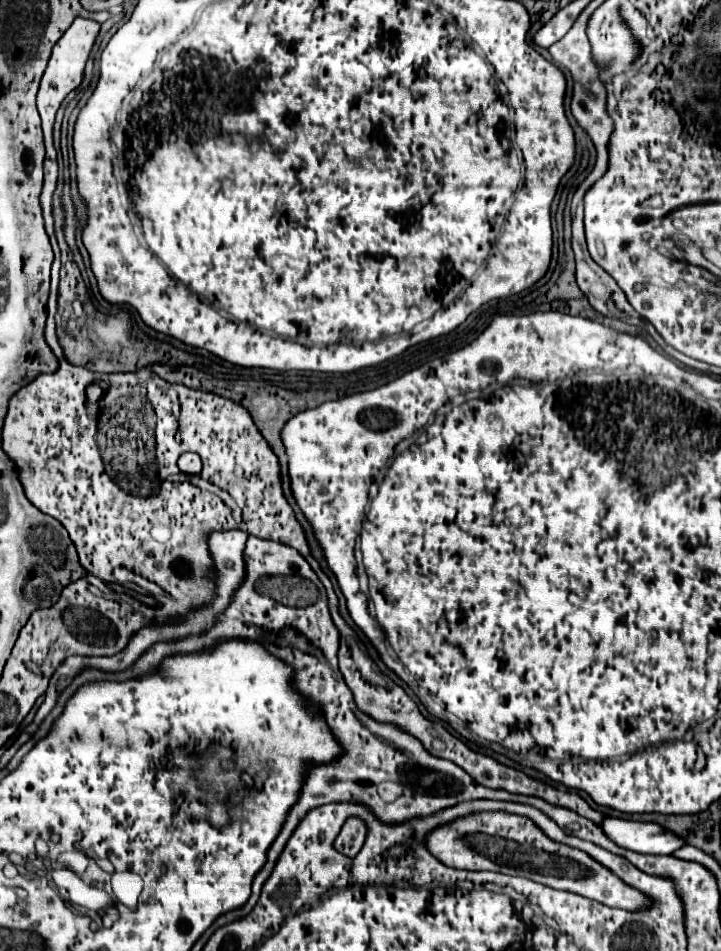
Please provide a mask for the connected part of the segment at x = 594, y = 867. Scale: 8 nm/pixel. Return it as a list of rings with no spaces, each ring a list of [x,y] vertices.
[[[483,811],[457,818],[431,830],[425,838],[427,850],[451,868],[491,870],[509,876],[523,876],[557,890],[569,890],[601,904],[631,912],[649,910],[655,902],[641,890],[625,884],[617,874],[593,860],[587,852],[551,840],[525,816],[505,811]]]

